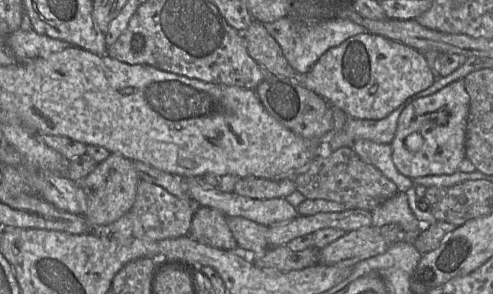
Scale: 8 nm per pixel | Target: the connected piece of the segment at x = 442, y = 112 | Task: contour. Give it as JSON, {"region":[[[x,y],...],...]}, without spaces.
{"region":[[[455,81],[438,92],[424,96],[401,113],[391,143],[397,170],[411,179],[431,175],[451,175],[465,159],[465,140],[470,97],[464,81]]]}

